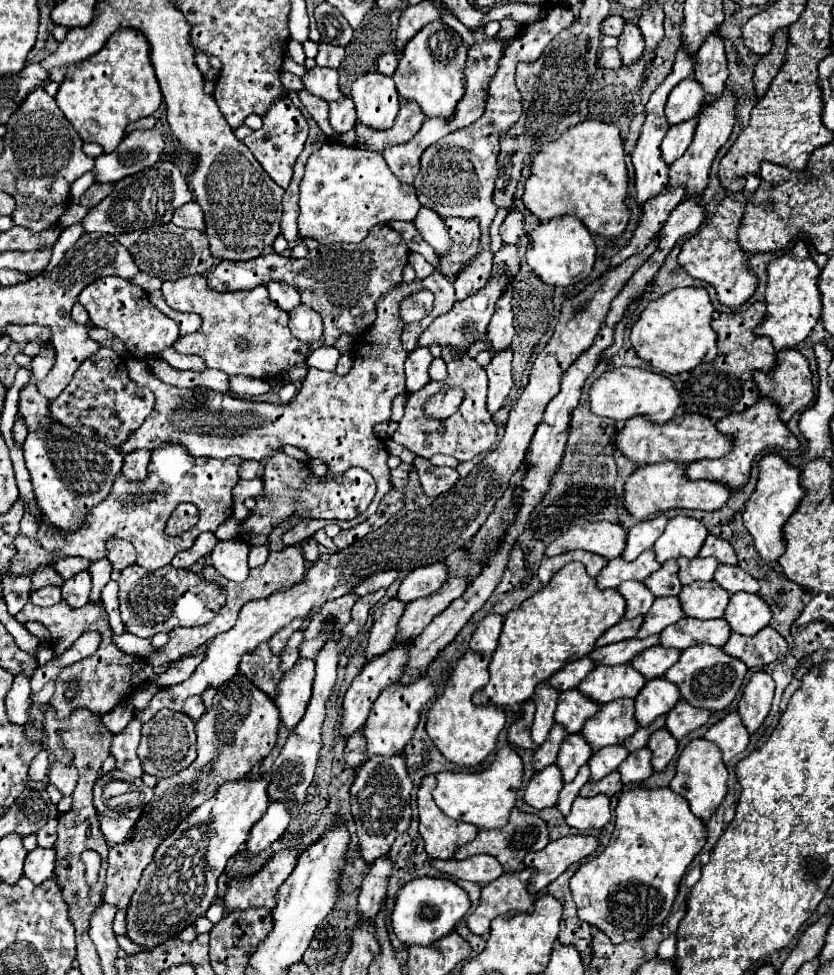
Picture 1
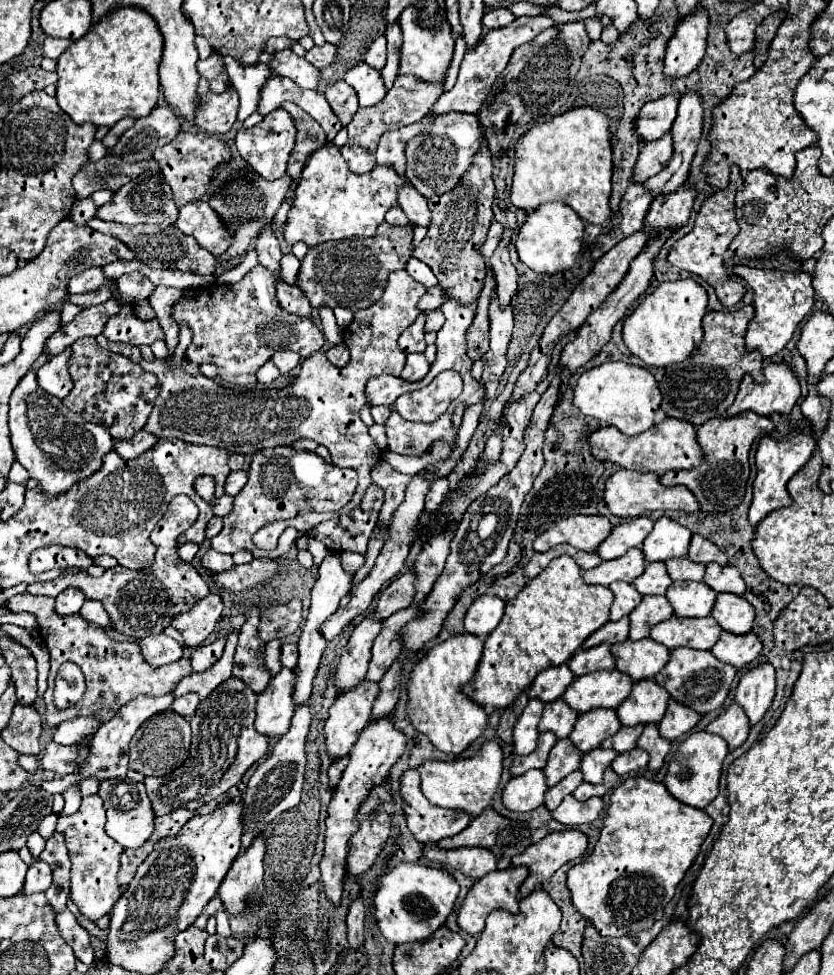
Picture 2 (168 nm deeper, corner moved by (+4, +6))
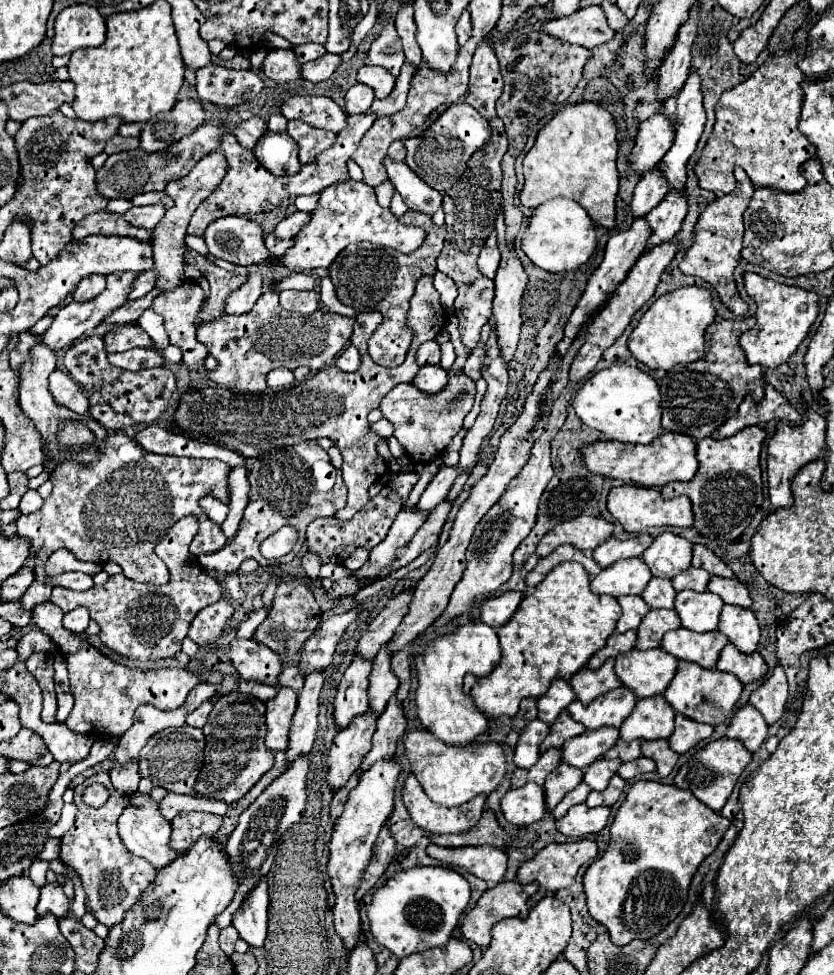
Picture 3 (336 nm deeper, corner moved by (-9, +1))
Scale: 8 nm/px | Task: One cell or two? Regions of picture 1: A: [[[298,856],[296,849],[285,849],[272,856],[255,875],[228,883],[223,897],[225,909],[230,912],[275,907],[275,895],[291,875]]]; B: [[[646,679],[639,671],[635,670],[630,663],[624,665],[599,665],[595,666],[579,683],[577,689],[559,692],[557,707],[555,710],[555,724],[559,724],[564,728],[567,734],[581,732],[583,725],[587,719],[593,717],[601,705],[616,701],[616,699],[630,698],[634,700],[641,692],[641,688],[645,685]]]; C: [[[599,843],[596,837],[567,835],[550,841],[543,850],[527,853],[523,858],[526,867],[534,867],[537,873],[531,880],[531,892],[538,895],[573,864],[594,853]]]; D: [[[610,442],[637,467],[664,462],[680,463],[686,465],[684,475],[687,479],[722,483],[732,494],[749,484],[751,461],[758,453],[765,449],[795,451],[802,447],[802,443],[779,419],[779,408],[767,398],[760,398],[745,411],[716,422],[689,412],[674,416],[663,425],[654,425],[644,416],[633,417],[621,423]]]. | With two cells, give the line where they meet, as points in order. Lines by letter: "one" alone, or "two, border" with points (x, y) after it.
A: one
B: two, border (576, 689), (588, 698), (599, 706)
C: one
D: two, border (715, 422), (714, 426), (732, 441), (729, 452), (719, 458), (695, 460), (686, 466)

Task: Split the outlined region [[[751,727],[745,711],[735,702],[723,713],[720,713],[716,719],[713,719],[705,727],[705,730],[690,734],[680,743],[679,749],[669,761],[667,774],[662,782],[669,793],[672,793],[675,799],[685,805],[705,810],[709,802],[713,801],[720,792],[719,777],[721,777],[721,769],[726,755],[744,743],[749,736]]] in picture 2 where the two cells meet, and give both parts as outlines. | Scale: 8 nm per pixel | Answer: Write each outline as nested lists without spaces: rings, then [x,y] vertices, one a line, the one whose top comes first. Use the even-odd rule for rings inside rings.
[[[735,702],[713,719],[704,731],[721,737],[727,743],[728,751],[733,752],[747,739],[751,727],[745,711]]]
[[[703,730],[690,734],[678,748],[669,761],[667,774],[662,783],[675,799],[690,807],[705,810],[709,802],[713,801],[720,792],[719,777],[721,777],[723,761],[730,753],[728,745],[721,737]]]

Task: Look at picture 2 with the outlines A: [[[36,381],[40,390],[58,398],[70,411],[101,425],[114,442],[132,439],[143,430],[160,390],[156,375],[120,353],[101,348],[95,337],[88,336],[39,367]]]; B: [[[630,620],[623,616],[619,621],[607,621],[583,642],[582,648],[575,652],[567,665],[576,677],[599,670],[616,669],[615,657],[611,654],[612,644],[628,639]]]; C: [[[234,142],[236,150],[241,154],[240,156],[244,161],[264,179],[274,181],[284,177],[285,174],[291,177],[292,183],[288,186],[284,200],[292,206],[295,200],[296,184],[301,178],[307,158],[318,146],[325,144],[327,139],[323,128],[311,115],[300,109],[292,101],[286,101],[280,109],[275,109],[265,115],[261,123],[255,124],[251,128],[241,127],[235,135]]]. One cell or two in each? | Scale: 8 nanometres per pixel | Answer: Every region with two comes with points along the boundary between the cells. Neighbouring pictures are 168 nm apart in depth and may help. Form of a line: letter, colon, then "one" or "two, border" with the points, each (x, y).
A: two, border (71, 346), (67, 368), (72, 385), (62, 400)
B: two, border (611, 644), (609, 642), (600, 642), (585, 649), (581, 648)
C: two, border (281, 106), (294, 121), (296, 131), (294, 144), (287, 159), (286, 173)

